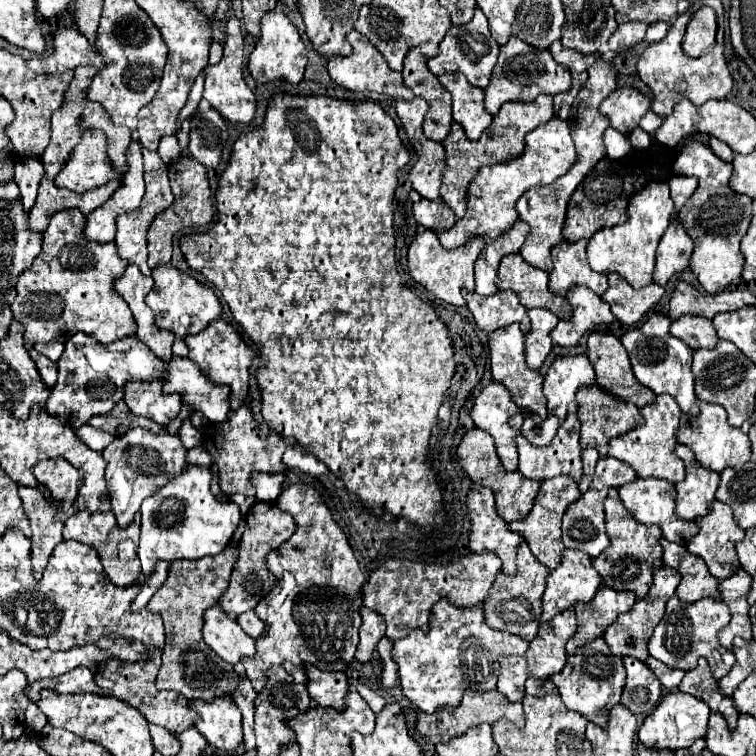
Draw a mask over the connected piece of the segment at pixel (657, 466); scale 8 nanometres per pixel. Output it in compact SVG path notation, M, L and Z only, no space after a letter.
M662 394L656 398L654 404L646 406L640 410L644 416L644 422L630 430L630 434L624 434L618 440L610 440L610 450L608 454L630 464L638 478L662 478L668 480L672 484L684 480L684 462L676 456L676 430L680 428L680 410L678 404L674 402L674 398L670 398L668 394Z

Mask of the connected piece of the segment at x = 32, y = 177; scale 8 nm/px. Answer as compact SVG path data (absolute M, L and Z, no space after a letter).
M26 158L22 162L16 164L16 174L14 174L14 182L20 188L20 196L22 196L22 206L28 212L34 202L36 202L36 194L38 194L38 184L44 176L44 166L38 158Z

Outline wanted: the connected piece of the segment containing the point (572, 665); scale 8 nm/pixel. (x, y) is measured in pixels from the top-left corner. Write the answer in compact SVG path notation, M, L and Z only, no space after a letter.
M596 638L594 642L590 642L590 646L582 646L582 650L578 650L578 654L568 656L562 672L554 674L554 678L550 678L550 680L560 690L562 702L568 710L582 714L586 720L590 720L598 726L606 726L608 712L612 710L612 706L616 706L620 702L624 678L626 678L626 672L622 666L622 658L618 658L610 652L604 638Z

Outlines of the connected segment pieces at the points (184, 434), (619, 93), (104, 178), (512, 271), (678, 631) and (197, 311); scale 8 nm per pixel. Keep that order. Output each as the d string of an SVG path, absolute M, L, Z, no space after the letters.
M188 418L182 422L182 426L180 426L180 430L178 430L178 436L182 438L182 442L184 442L184 446L186 446L186 448L194 448L194 446L198 446L198 444L200 444L200 440L202 440L200 430L198 430L198 428L194 428L194 426L192 426L192 422L190 422Z
M634 88L614 90L614 94L610 94L600 106L602 114L610 118L612 128L622 134L630 134L640 124L648 108L650 108L650 98Z
M86 128L80 136L80 144L74 146L70 158L54 178L54 184L84 194L110 180L122 184L118 170L106 154L106 134L98 128Z
M510 254L500 262L498 286L518 294L524 308L548 308L560 320L572 318L572 308L564 298L550 294L548 274L532 268L520 254Z
M672 596L666 606L666 614L664 614L662 622L656 626L656 630L648 642L650 656L664 662L670 668L678 668L684 672L692 670L696 666L698 658L706 658L710 664L712 676L716 680L720 680L722 676L728 674L728 670L736 662L734 654L730 650L726 650L718 640L718 632L728 622L730 622L730 612L724 602L716 602L712 598L702 598L694 604L688 604L676 596Z
M170 264L154 268L152 278L154 278L154 288L146 296L146 304L152 308L158 328L170 330L176 336L186 338L190 334L198 334L198 332L206 330L210 322L220 318L220 314L222 314L220 300L208 286L200 284L196 278L180 272L178 268L170 266Z

